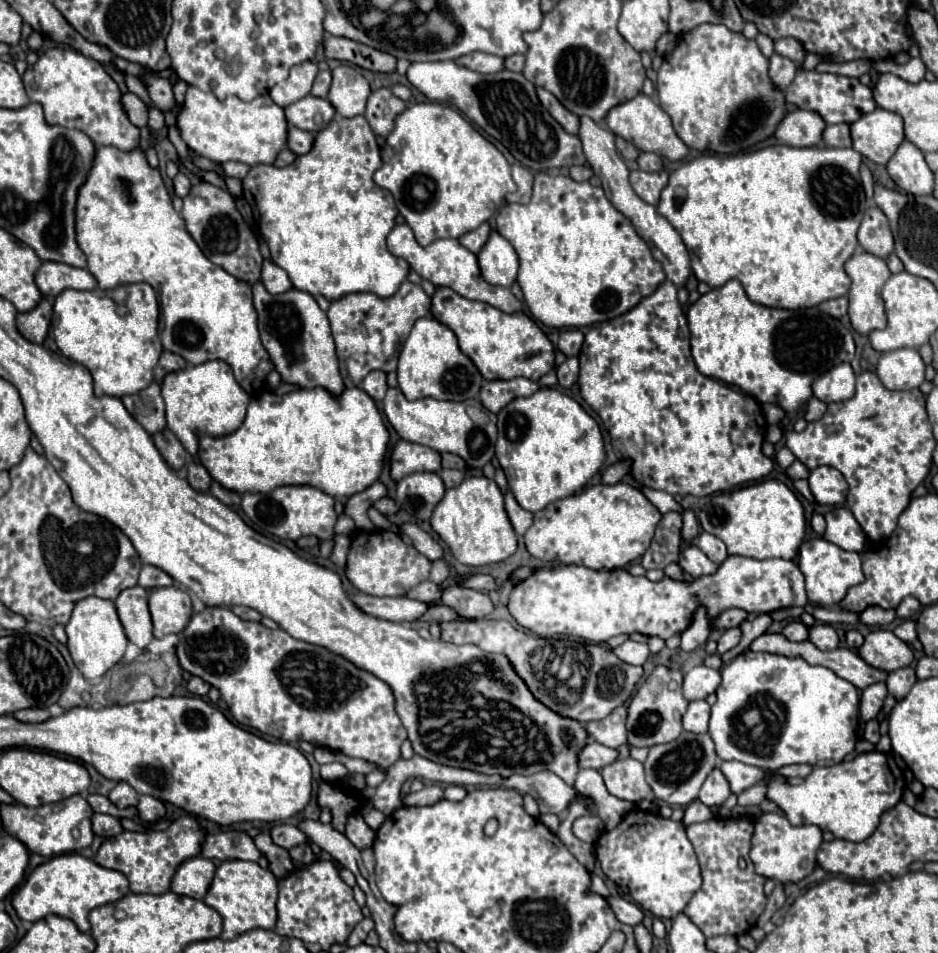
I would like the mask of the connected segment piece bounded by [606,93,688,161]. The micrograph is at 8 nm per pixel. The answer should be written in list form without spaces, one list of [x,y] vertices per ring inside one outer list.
[[[644,93],[636,95],[632,101],[626,101],[622,105],[616,105],[608,117],[606,117],[606,125],[610,127],[612,133],[620,135],[622,139],[626,139],[628,143],[632,143],[634,147],[638,147],[640,151],[652,151],[656,155],[662,155],[670,161],[680,161],[688,155],[688,147],[684,145],[684,141],[676,135],[674,127],[672,127],[672,119],[668,113],[662,111],[662,107],[652,99],[646,97]]]

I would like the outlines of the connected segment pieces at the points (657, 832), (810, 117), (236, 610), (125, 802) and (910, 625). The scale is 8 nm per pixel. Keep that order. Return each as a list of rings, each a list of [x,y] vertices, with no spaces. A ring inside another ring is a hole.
[[[640,809],[630,811],[616,829],[600,835],[596,857],[606,877],[620,887],[628,887],[632,899],[660,919],[674,919],[682,913],[702,885],[696,853],[684,825]]]
[[[806,109],[792,111],[776,129],[776,137],[790,147],[816,147],[822,143],[822,133],[826,129],[826,121]]]
[[[230,607],[230,611],[232,611],[234,615],[238,615],[240,619],[244,619],[244,621],[260,621],[260,619],[262,619],[262,615],[256,613],[256,611],[250,609],[250,607]]]
[[[118,783],[118,785],[110,791],[108,799],[110,799],[118,809],[126,809],[126,807],[132,807],[132,805],[138,803],[138,793],[136,793],[128,783]]]
[[[906,619],[906,621],[902,621],[902,623],[894,629],[894,633],[896,633],[902,641],[912,643],[912,641],[916,639],[916,623],[910,621],[910,619]]]

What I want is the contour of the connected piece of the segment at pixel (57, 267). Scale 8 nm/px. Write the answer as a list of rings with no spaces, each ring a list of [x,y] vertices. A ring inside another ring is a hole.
[[[44,261],[36,273],[36,285],[44,297],[54,299],[64,289],[96,289],[96,279],[88,269]]]

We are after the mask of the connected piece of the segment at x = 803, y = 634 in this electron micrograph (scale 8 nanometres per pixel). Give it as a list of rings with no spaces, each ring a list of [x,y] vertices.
[[[790,621],[784,627],[784,635],[790,641],[806,641],[808,639],[808,627],[804,623],[800,623],[800,621]]]

